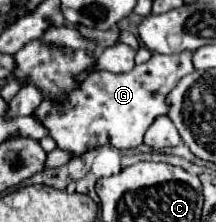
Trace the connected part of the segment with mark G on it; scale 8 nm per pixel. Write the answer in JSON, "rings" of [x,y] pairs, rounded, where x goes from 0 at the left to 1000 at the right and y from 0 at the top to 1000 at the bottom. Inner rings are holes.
{"rings":[[[847,230],[829,248],[708,239],[681,284],[625,293],[588,329],[532,338],[505,320],[440,320],[375,383],[310,419],[329,491],[199,446],[199,464],[153,500],[153,527],[227,581],[227,608],[255,626],[264,662],[310,680],[329,707],[366,707],[468,653],[616,671],[662,644],[662,599],[708,554],[708,536],[773,518],[773,419],[829,374],[847,338],[903,320],[884,248],[884,230]]]}

